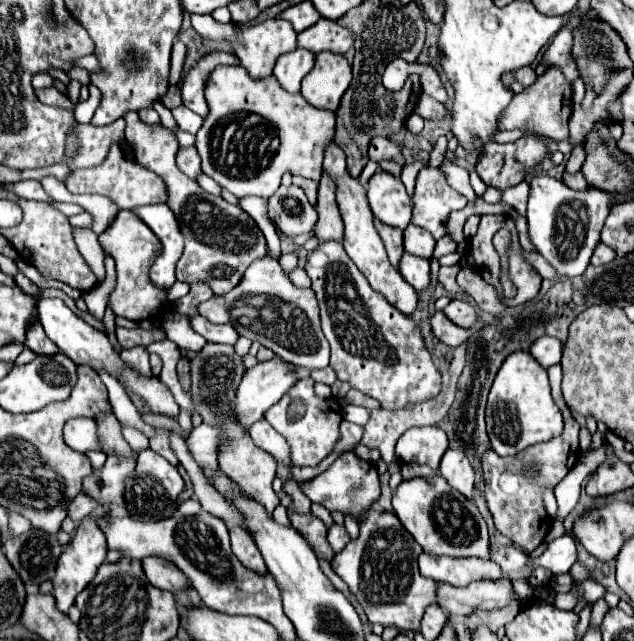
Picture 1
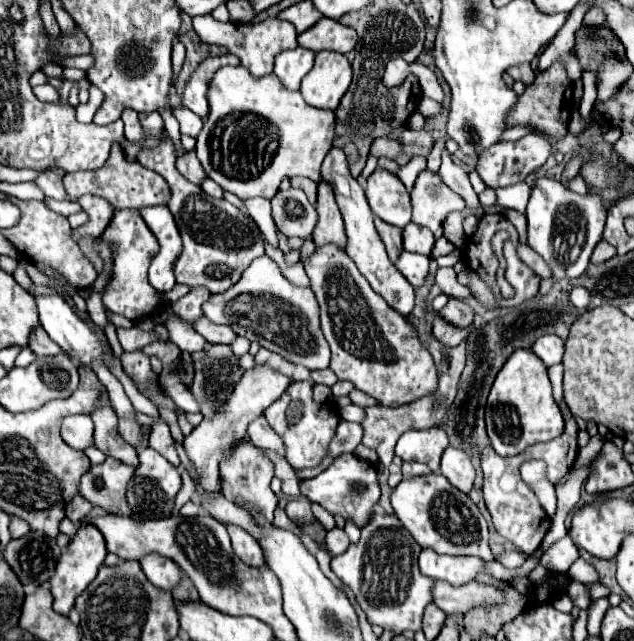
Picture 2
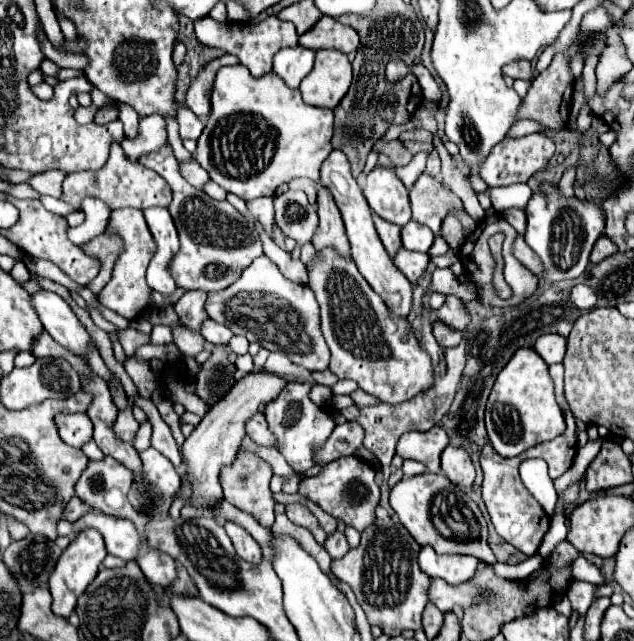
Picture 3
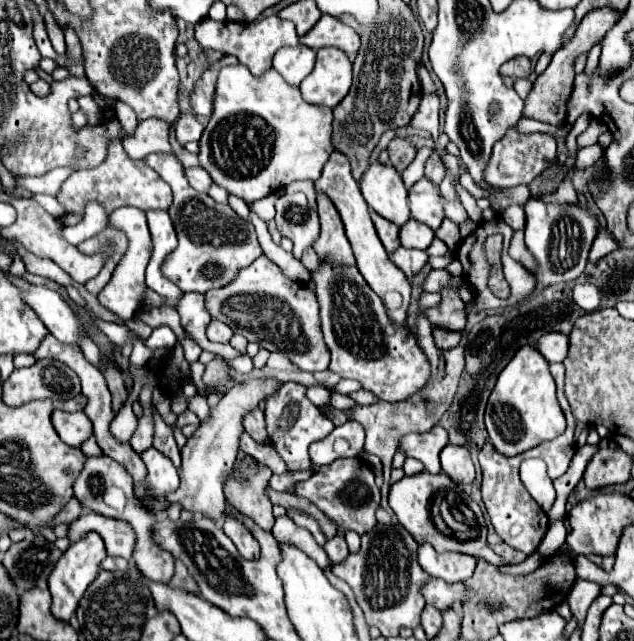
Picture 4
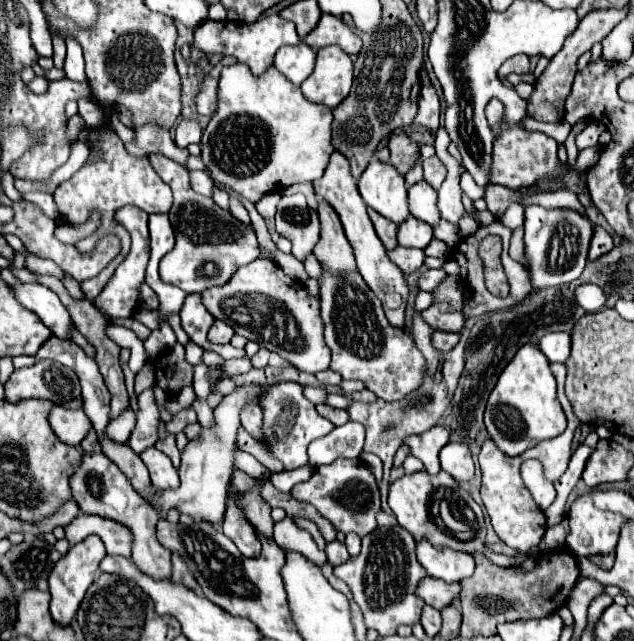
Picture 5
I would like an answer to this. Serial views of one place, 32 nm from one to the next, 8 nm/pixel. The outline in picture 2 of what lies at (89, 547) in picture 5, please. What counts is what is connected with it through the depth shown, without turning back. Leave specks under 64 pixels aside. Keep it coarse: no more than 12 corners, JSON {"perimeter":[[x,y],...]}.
{"perimeter":[[82,524],[50,578],[68,614],[106,558],[102,532]]}

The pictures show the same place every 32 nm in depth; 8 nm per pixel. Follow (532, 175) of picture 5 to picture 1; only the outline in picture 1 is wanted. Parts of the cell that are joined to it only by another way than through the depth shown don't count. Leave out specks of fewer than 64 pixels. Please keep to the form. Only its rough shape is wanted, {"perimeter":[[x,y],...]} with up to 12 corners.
{"perimeter":[[530,134],[512,144],[488,144],[476,162],[494,188],[524,180],[548,156]]}

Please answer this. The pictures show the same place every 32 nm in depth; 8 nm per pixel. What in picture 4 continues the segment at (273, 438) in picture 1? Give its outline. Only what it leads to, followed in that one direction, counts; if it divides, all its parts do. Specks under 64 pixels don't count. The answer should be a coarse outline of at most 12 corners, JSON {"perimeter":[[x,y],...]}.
{"perimeter":[[252,410],[244,430],[258,444],[272,444],[264,424],[264,412]]}

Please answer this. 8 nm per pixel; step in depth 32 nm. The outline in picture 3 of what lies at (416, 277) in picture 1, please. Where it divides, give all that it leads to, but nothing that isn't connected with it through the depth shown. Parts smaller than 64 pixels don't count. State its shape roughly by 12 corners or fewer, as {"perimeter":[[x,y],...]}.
{"perimeter":[[400,248],[394,258],[412,284],[426,272],[430,256]]}

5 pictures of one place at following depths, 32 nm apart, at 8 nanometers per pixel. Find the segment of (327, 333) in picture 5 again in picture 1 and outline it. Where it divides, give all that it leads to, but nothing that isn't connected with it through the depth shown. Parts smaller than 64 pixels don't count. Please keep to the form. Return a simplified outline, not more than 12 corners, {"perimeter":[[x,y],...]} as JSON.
{"perimeter":[[328,240],[308,254],[338,380],[400,410],[438,396],[418,324]]}

